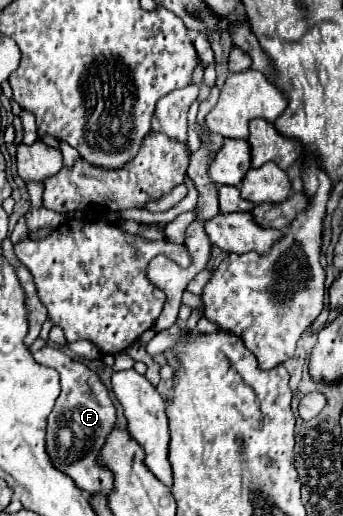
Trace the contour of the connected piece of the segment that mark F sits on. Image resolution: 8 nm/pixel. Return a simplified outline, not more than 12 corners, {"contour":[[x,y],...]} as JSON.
{"contour":[[44,345],[60,373],[46,451],[86,495],[108,497],[98,459],[116,425],[108,389],[84,363]]}

